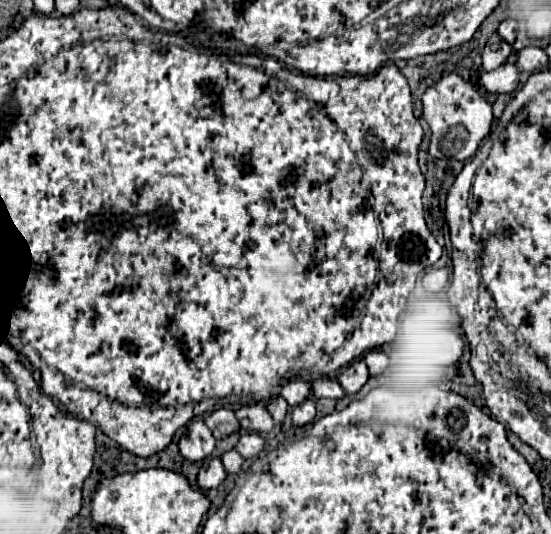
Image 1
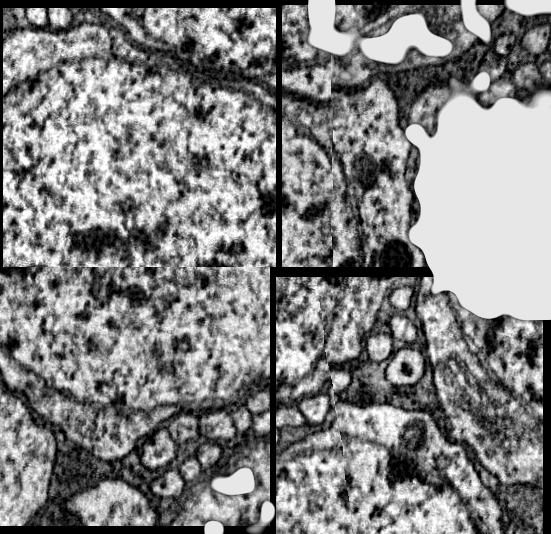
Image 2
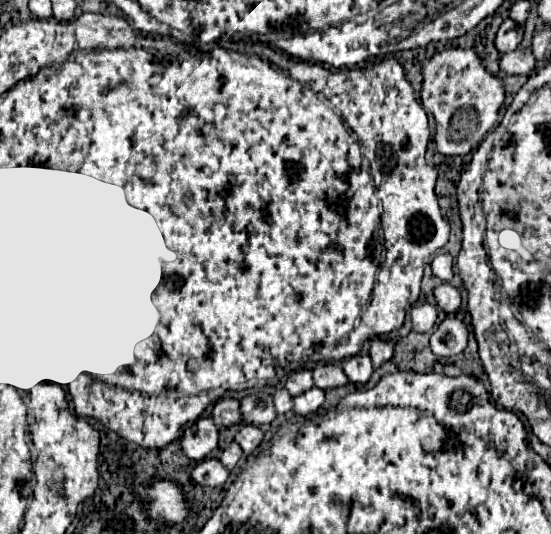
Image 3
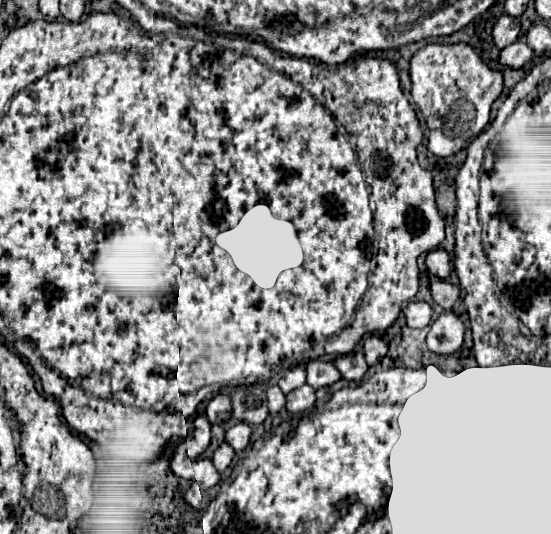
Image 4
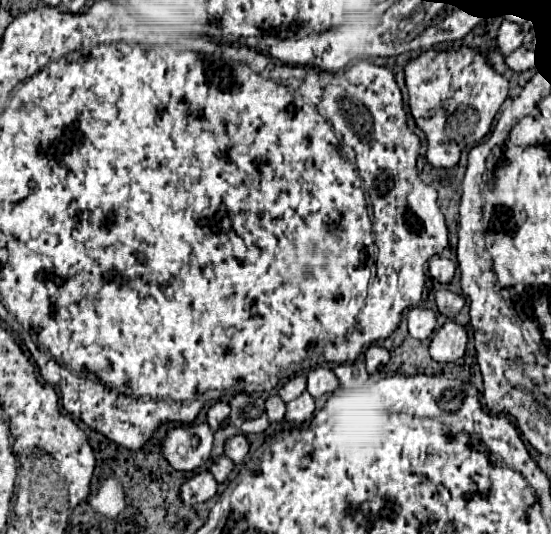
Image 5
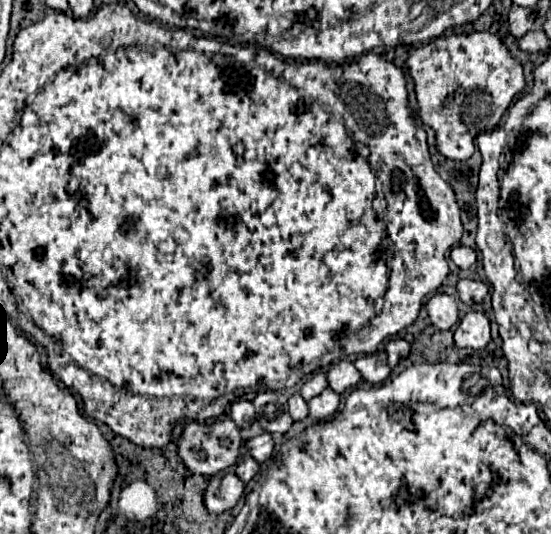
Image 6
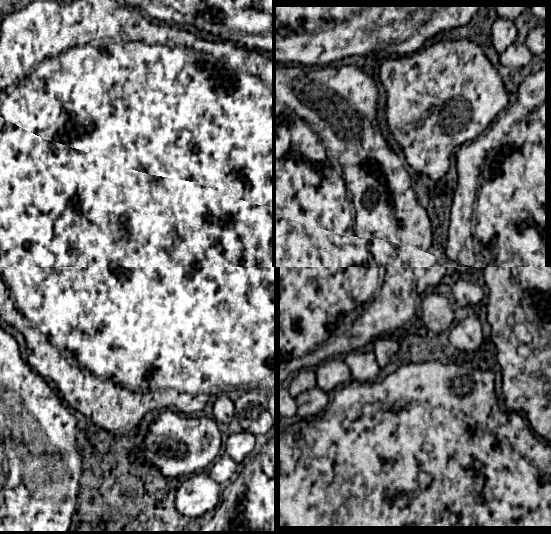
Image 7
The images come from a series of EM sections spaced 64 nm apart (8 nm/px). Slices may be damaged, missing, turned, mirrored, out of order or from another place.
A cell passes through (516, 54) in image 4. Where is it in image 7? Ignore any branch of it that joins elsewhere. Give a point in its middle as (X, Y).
(517, 56)

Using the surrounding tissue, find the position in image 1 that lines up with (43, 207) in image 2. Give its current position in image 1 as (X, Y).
(60, 191)

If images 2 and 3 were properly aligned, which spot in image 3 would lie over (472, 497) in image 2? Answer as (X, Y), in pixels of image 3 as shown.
(522, 465)

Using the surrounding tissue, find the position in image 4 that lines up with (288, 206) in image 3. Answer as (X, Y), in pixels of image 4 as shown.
(281, 204)

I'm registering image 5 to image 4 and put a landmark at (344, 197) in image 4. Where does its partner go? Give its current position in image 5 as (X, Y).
(345, 207)

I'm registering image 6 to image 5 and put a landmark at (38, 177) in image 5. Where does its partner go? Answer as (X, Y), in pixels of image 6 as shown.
(52, 185)

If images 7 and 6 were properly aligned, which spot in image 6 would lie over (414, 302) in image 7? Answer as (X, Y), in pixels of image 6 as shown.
(422, 300)

